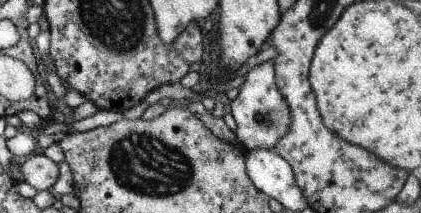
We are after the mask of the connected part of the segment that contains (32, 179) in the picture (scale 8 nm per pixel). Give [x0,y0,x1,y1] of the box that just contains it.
[20,154,59,191]

